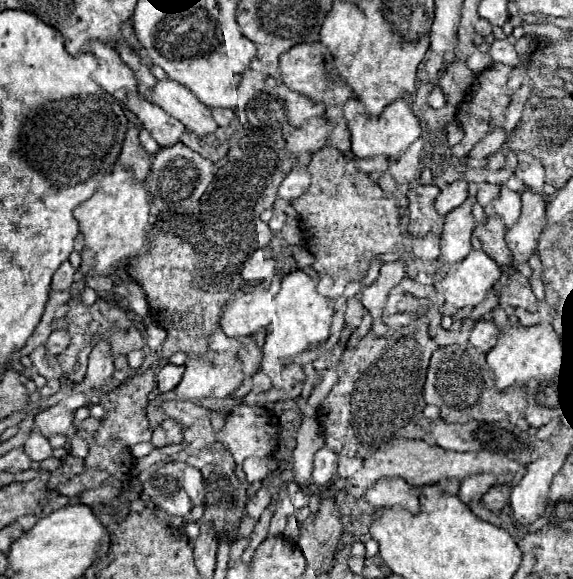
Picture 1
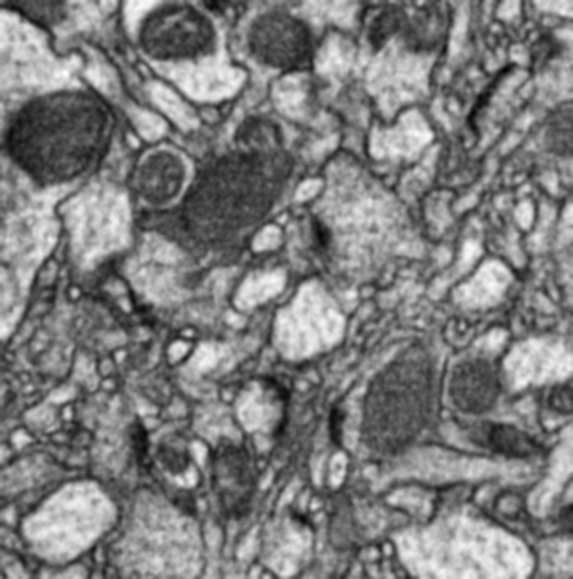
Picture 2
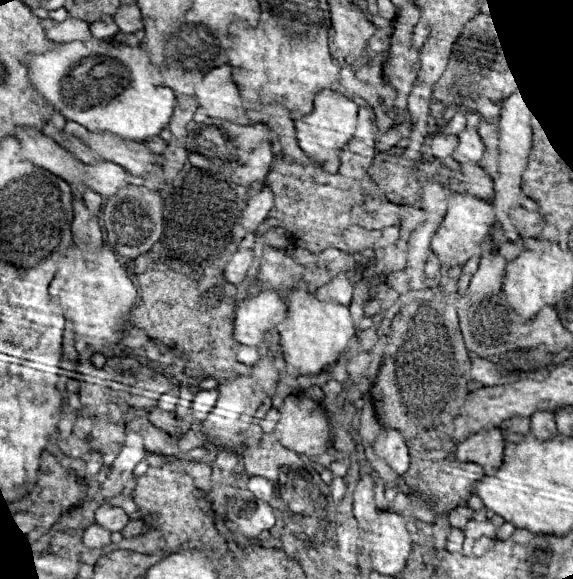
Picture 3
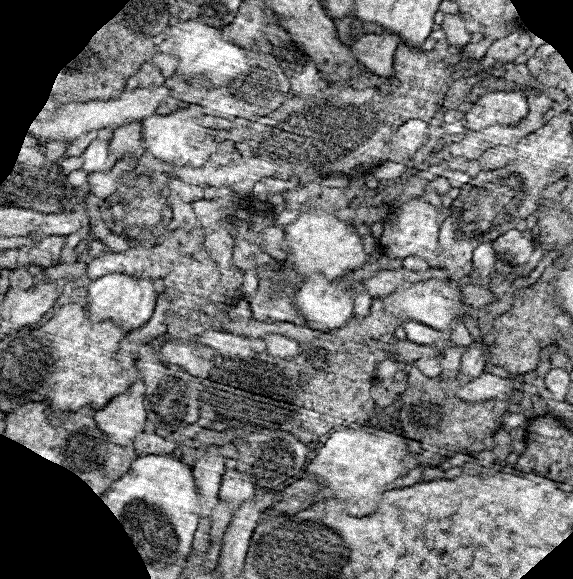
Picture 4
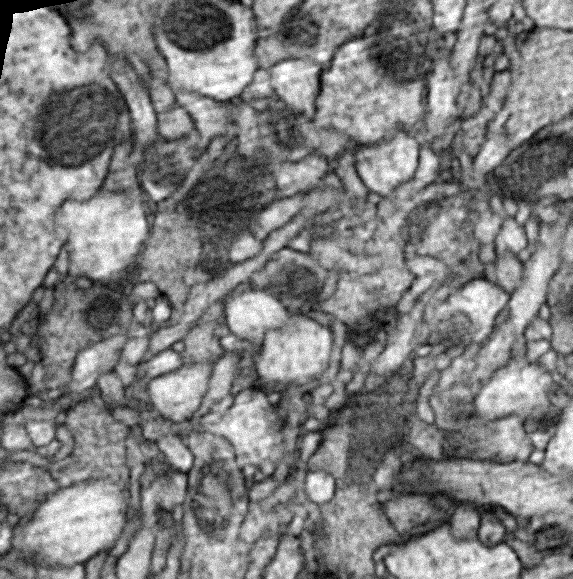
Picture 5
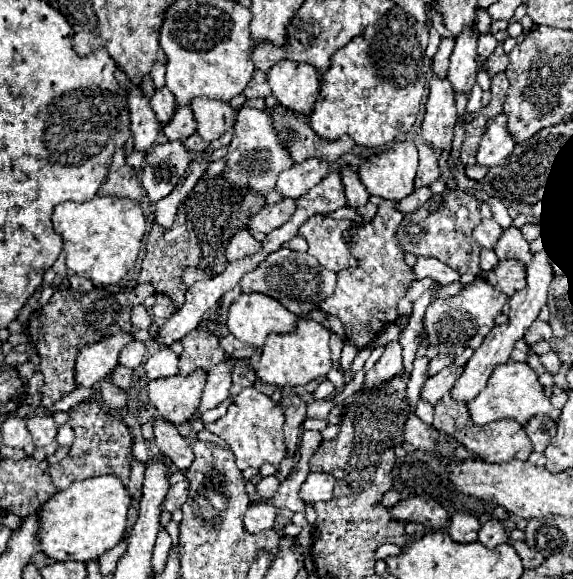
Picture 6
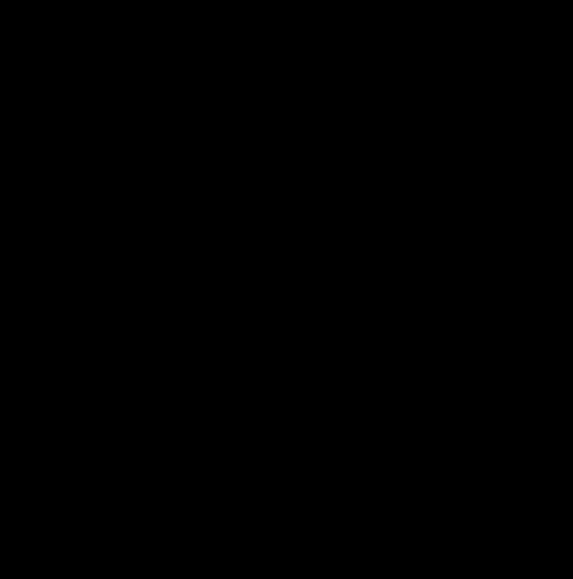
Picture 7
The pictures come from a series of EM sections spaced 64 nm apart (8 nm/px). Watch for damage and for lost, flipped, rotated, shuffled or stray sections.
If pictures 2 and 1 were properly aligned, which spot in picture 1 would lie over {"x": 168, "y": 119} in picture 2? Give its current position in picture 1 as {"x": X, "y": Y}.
{"x": 183, "y": 122}

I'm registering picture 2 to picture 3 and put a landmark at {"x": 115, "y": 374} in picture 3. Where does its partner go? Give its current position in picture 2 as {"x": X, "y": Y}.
{"x": 83, "y": 312}

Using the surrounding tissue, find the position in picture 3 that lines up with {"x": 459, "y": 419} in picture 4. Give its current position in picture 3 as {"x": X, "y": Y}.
{"x": 110, "y": 413}

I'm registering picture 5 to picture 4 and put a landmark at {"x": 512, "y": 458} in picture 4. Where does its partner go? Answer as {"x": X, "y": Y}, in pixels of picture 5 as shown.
{"x": 11, "y": 348}

